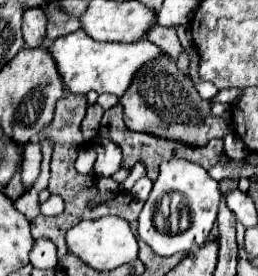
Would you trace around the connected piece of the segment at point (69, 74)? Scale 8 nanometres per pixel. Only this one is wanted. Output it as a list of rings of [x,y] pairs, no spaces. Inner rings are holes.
[[[76,30],[68,36],[56,38],[50,46],[50,52],[56,60],[64,86],[72,94],[88,94],[90,90],[96,90],[100,94],[102,92],[114,94],[118,98],[126,94],[128,86],[132,84],[132,80],[140,68],[144,68],[146,64],[150,64],[154,60],[160,60],[162,56],[168,56],[166,52],[162,52],[162,48],[158,48],[150,40],[138,40],[132,44],[98,42],[98,40],[90,38],[84,30]]]

